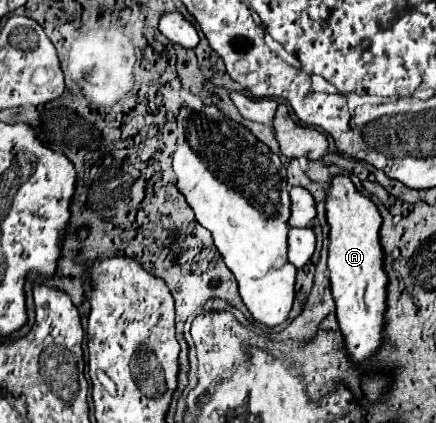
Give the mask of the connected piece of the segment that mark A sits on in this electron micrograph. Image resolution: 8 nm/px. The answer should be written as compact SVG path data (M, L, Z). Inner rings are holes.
M334 176L326 190L326 222L330 226L328 270L338 324L346 338L346 350L352 362L362 364L382 348L388 284L378 236L382 216L374 202L354 188L348 176Z

